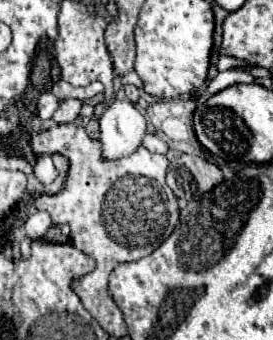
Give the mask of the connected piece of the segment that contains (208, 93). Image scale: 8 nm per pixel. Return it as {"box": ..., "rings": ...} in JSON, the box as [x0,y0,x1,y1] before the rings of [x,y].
{"box":[192,70,256,100],"rings":[[[227,70],[219,72],[219,74],[209,83],[205,92],[201,95],[193,95],[192,100],[198,99],[200,96],[205,96],[207,98],[211,97],[215,93],[222,91],[223,89],[238,83],[254,83],[256,78],[250,73],[237,71],[237,70]]]}

